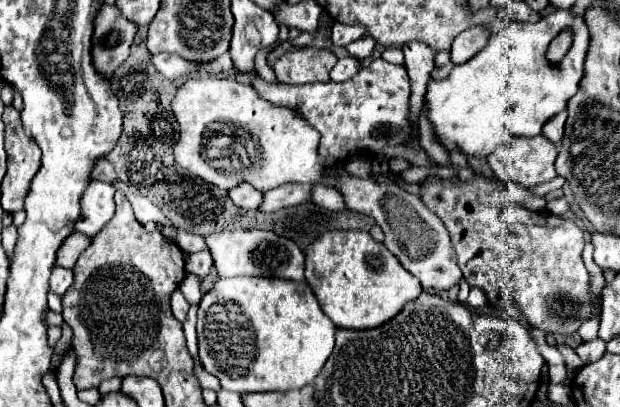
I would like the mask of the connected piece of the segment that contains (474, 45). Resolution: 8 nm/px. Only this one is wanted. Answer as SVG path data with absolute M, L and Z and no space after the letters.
M471 26L467 30L463 30L451 48L451 60L455 64L463 64L467 60L471 60L479 50L483 50L487 46L491 32L485 26Z

